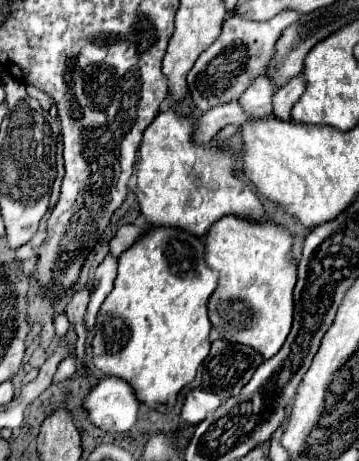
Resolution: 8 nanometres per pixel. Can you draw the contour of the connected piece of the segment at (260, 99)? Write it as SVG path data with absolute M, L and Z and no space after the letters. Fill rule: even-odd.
M258 76L252 86L240 96L240 104L242 108L254 116L254 118L264 118L272 114L272 96L276 92L276 84L274 80L270 80L268 76Z

